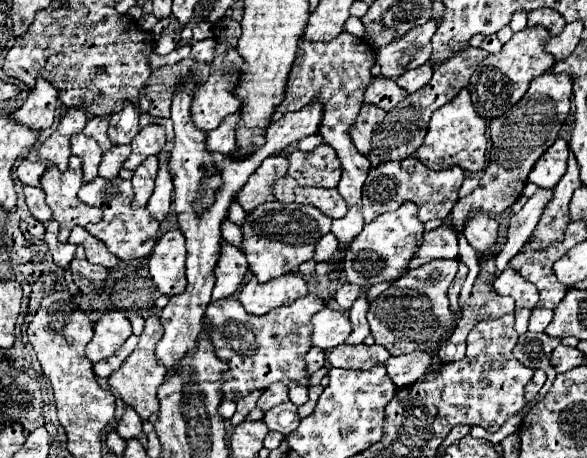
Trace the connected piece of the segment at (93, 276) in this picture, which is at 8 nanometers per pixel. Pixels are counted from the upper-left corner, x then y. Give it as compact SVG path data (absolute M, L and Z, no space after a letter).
M78 246L76 256L74 256L72 264L70 264L70 270L72 270L74 282L76 282L76 286L80 288L82 294L98 290L104 284L104 280L108 278L108 270L104 266L92 266L92 264L88 264L82 246Z

